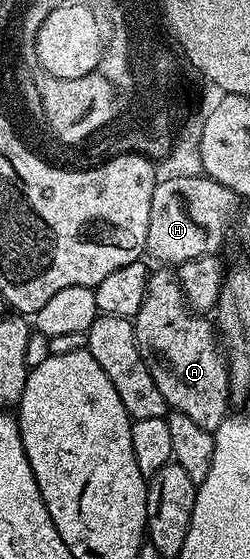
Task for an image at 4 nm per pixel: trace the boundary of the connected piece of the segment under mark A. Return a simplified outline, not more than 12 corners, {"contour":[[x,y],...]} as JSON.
{"contour":[[151,274],[142,359],[169,410],[214,431],[229,416],[214,329],[176,333],[177,274]]}

